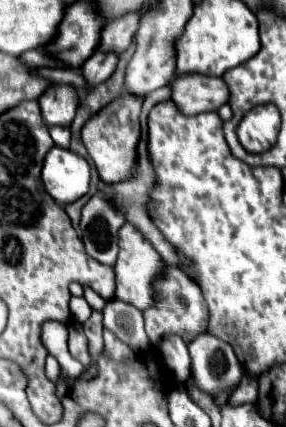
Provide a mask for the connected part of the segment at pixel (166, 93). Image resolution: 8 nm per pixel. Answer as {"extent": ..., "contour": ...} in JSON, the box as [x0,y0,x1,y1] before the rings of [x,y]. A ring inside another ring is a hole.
{"extent":[144,84,172,108],"contour":[[[166,84],[164,88],[158,88],[158,90],[150,92],[150,94],[146,96],[146,100],[144,100],[144,106],[152,108],[154,104],[158,104],[158,102],[162,102],[162,100],[168,100],[168,98],[170,98],[170,90],[172,90],[172,84]]]}

